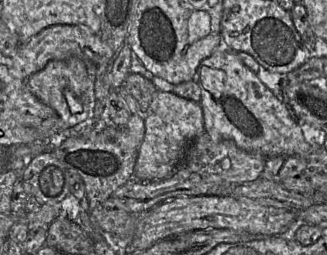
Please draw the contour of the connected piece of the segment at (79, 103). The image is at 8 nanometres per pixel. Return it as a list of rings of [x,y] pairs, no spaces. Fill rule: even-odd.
[[[78,57],[48,62],[42,70],[28,77],[26,84],[37,99],[50,106],[56,113],[38,128],[42,137],[50,138],[63,130],[84,123],[93,116],[94,78],[87,73],[84,62]]]

